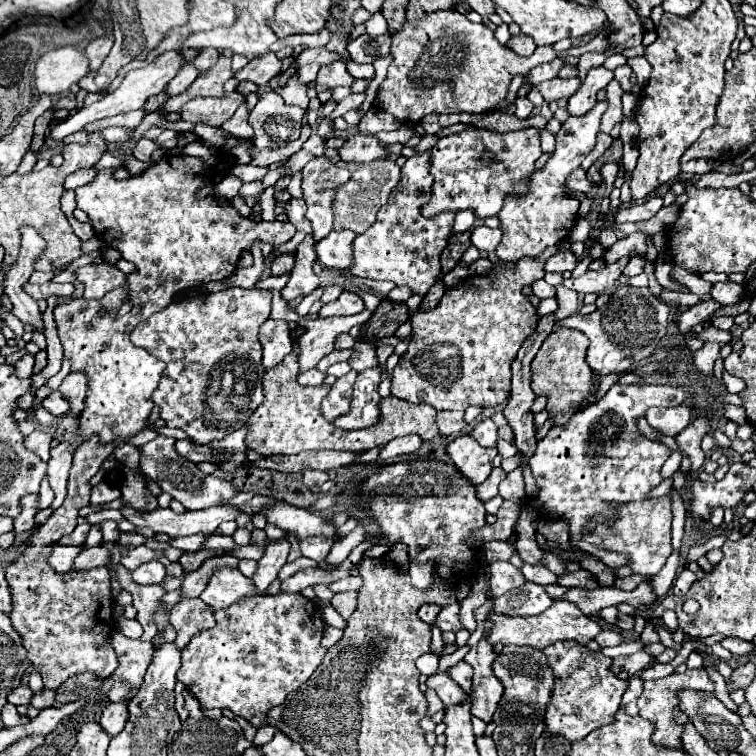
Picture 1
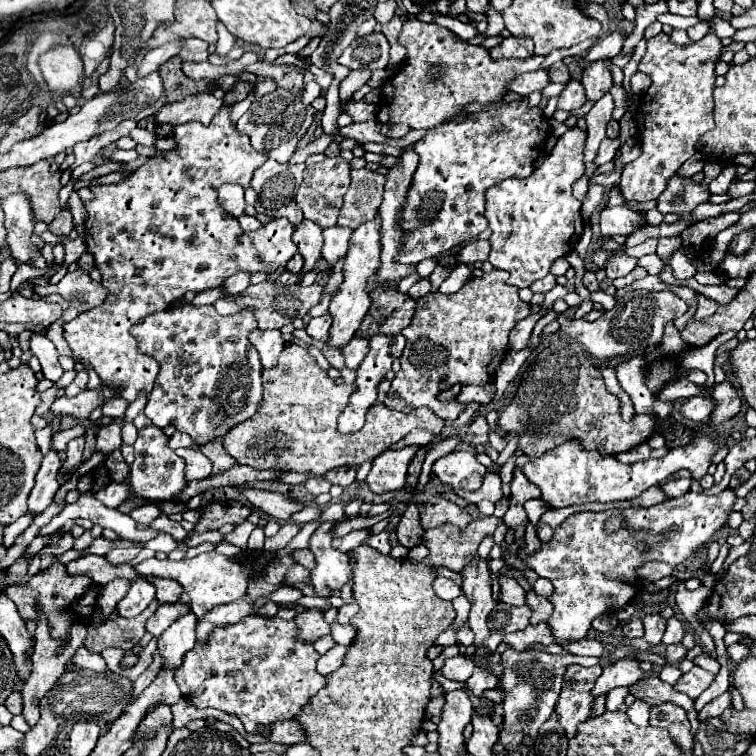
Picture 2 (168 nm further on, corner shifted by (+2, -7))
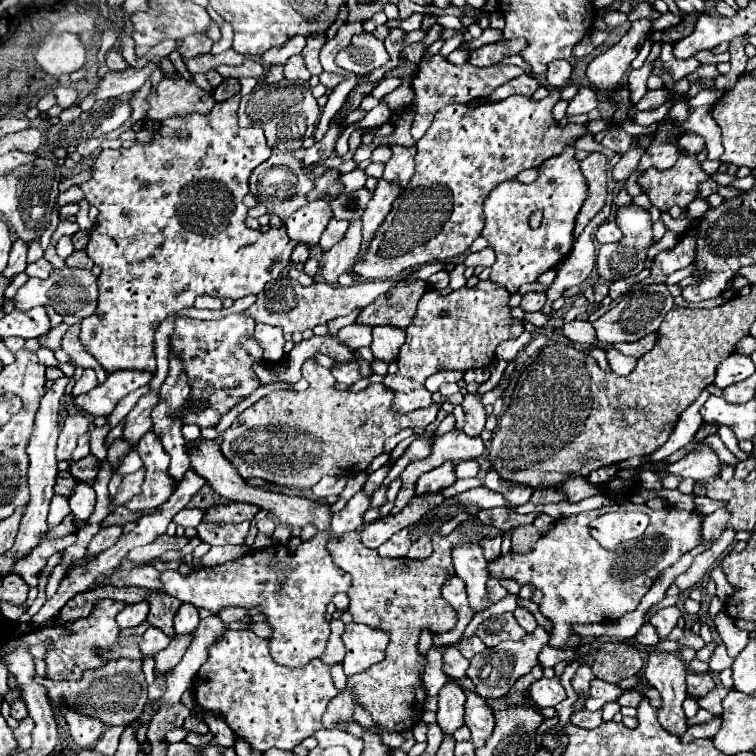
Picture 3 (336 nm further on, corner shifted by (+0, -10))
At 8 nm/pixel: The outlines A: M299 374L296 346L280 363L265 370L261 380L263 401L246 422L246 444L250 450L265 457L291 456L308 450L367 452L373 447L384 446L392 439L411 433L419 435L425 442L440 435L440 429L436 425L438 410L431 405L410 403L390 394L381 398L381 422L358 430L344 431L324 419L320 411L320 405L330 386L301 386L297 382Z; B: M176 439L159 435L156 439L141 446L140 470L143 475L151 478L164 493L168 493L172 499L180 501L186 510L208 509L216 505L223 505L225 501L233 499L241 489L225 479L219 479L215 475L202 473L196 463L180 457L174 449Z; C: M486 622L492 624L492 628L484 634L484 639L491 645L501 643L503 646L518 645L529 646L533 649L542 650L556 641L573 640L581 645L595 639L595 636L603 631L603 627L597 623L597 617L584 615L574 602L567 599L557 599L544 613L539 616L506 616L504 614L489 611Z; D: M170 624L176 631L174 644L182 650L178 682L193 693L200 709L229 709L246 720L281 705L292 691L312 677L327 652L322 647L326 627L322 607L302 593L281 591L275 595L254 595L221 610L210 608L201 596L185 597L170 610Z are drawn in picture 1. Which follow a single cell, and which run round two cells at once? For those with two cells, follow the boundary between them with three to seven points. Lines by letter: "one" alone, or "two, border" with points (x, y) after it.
A: one
B: one
C: one
D: two, border (214, 610), (215, 623), (198, 632), (182, 650)

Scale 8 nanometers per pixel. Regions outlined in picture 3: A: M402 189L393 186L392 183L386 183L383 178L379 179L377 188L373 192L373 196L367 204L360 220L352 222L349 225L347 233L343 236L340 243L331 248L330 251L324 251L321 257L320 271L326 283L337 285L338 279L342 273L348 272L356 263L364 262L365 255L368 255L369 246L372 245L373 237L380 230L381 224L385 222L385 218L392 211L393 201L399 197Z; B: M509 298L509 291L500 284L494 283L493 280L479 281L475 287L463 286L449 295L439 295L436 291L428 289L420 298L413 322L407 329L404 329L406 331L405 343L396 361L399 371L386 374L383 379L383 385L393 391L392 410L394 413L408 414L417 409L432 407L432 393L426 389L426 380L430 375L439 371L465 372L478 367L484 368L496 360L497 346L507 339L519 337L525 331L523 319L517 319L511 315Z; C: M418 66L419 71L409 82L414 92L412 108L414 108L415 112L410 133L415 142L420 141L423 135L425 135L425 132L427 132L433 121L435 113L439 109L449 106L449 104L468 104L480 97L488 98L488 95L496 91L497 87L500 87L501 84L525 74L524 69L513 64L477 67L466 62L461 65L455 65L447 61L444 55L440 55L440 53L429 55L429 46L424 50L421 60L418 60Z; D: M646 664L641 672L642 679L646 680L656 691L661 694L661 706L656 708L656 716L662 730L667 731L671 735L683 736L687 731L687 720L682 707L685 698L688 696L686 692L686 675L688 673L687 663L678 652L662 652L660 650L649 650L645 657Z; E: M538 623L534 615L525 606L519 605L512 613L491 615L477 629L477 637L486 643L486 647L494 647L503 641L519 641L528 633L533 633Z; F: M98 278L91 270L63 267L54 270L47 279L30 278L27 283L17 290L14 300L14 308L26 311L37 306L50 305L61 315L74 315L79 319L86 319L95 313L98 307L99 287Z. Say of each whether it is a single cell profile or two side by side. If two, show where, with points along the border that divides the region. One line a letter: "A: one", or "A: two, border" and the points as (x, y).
A: two, border (360, 220), (361, 242), (359, 249), (353, 257), (354, 264)
B: one
C: one
D: one
E: two, border (512, 612), (519, 623), (527, 633)
F: one

